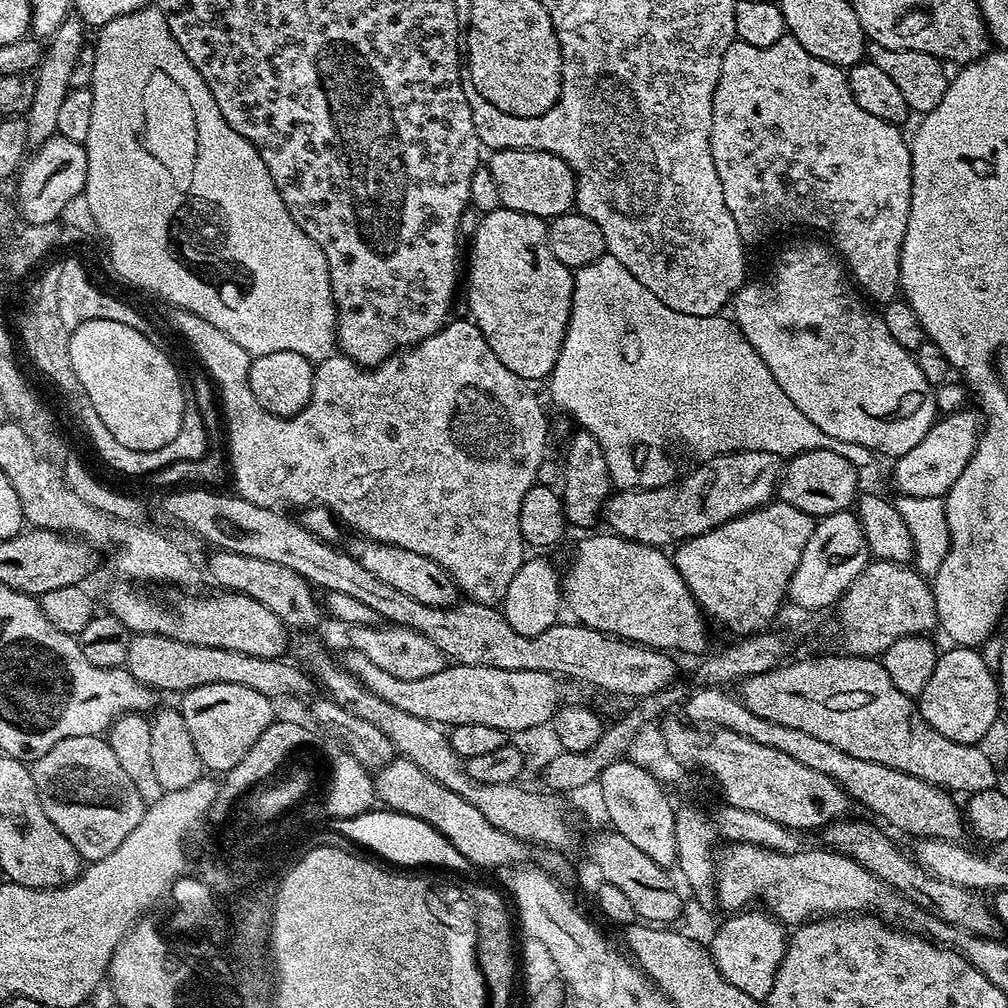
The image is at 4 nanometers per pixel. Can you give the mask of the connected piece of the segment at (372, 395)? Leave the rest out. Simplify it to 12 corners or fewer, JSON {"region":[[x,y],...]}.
{"region":[[184,308],[235,491],[520,568],[548,416],[471,319],[301,412]]}

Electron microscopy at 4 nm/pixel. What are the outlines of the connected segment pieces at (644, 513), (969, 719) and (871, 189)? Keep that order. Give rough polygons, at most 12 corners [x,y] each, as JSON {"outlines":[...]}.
{"outlines":[[[712,456],[615,491],[615,535],[666,548],[764,507],[783,457]],[[976,648],[937,655],[920,713],[950,742],[979,744],[1002,712]],[[793,36],[733,40],[710,146],[752,246],[897,299],[912,149]]]}

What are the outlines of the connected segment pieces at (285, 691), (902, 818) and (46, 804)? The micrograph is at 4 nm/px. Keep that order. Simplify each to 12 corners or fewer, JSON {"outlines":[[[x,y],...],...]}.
{"outlines":[[[157,632],[129,639],[139,684],[183,694],[237,684],[269,698],[308,695],[303,667]],[[720,686],[685,702],[729,728],[838,782],[912,838],[964,840],[953,793],[758,718]],[[66,738],[31,770],[46,818],[85,861],[146,805],[107,739]]]}

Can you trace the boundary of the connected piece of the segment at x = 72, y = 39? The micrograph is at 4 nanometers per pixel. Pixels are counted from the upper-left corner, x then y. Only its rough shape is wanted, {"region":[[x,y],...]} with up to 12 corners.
{"region":[[69,18],[47,41],[26,113],[28,147],[56,135],[58,109],[86,25]]}

